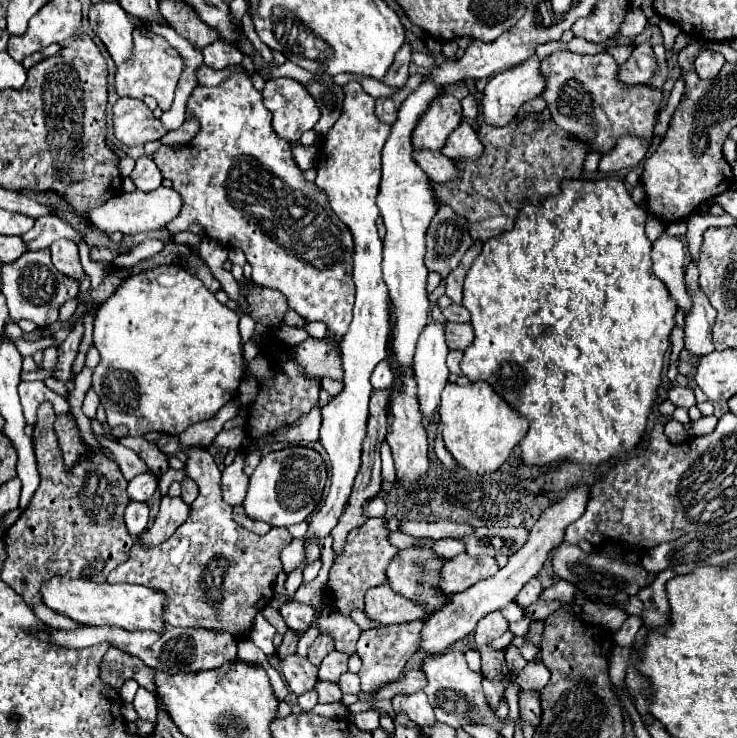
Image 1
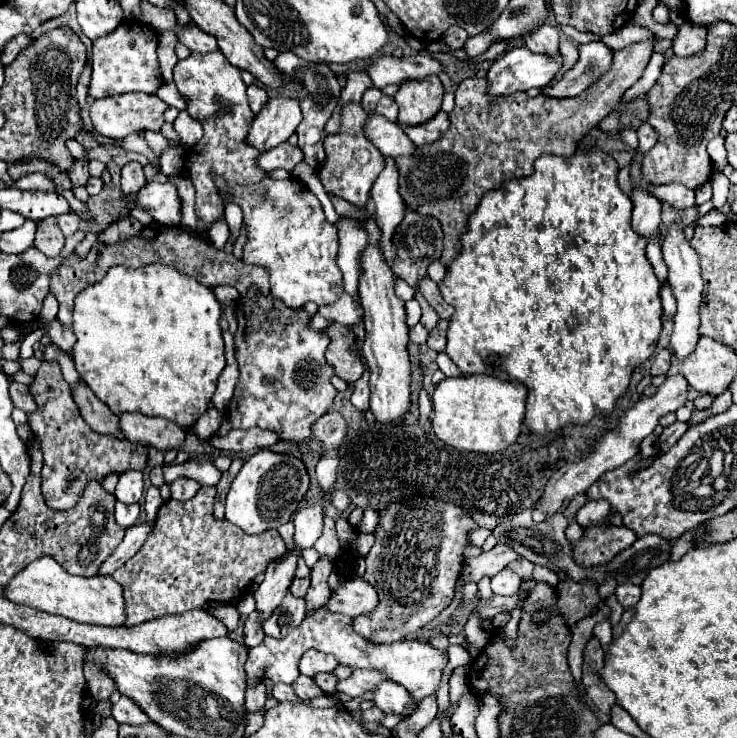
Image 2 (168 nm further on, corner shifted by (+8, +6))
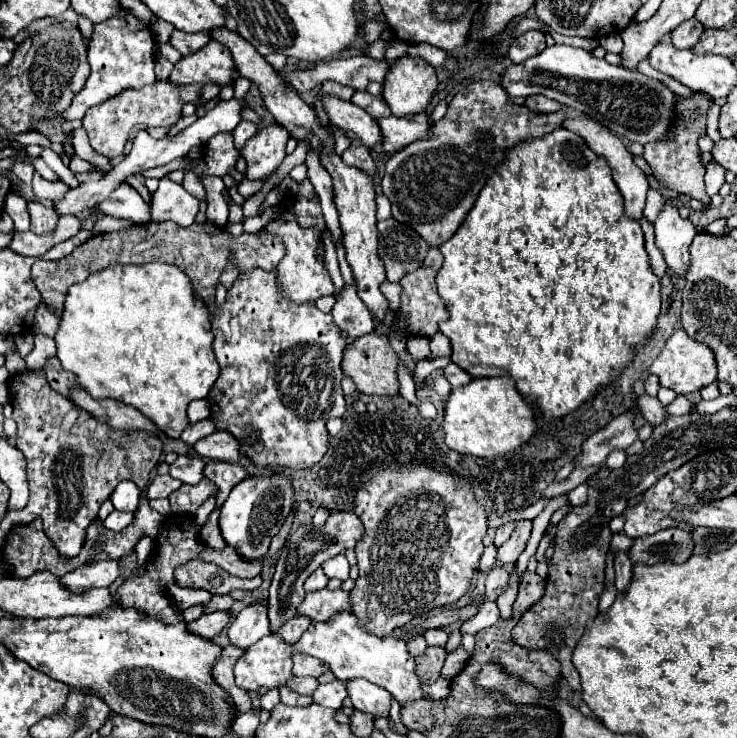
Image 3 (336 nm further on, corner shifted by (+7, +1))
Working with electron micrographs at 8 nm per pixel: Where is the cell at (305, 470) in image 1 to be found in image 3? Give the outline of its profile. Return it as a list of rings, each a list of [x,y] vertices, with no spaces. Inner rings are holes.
[[[281,475],[249,477],[237,483],[219,511],[219,529],[225,543],[237,549],[245,559],[257,559],[267,555],[271,539],[277,535],[279,527],[283,525],[287,513],[293,507],[293,501],[295,495],[291,483]]]

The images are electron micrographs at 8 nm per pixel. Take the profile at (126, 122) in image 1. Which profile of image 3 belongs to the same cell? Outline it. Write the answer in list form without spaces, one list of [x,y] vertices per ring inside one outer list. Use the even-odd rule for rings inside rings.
[[[159,79],[157,83],[149,85],[149,87],[141,87],[137,89],[129,89],[129,91],[121,91],[121,95],[115,95],[113,99],[107,99],[105,103],[99,103],[95,107],[91,107],[85,117],[83,117],[83,129],[89,135],[89,143],[91,147],[105,155],[105,157],[117,157],[123,155],[123,147],[127,141],[127,131],[137,125],[155,125],[155,127],[173,127],[179,117],[181,117],[181,109],[185,103],[195,103],[201,105],[201,89],[203,87],[173,87],[173,83],[169,83],[169,79]]]

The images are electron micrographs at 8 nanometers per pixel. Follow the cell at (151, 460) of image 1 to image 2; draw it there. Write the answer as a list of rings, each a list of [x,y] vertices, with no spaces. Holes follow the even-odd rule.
[[[84,382],[72,390],[72,396],[82,418],[88,422],[88,426],[92,426],[92,430],[98,434],[120,434],[120,422],[116,422],[116,414],[104,402],[100,402]]]

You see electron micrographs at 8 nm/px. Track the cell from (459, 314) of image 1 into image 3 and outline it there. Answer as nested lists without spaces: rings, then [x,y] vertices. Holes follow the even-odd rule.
[[[429,249],[429,255],[425,255],[421,267],[417,271],[407,273],[399,281],[399,285],[403,287],[403,291],[401,291],[401,305],[399,305],[397,313],[401,313],[401,315],[407,317],[407,331],[411,335],[433,337],[437,333],[439,321],[445,321],[447,319],[445,305],[441,303],[441,297],[437,295],[437,285],[435,285],[435,275],[441,269],[441,263],[443,263],[441,251],[439,249]]]

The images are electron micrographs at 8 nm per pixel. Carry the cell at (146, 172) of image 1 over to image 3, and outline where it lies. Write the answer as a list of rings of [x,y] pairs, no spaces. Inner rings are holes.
[[[121,183],[113,191],[113,195],[109,195],[109,199],[105,199],[101,203],[101,213],[103,215],[117,217],[117,219],[127,219],[127,221],[131,221],[135,225],[141,225],[141,223],[149,223],[151,221],[149,205],[127,183]]]

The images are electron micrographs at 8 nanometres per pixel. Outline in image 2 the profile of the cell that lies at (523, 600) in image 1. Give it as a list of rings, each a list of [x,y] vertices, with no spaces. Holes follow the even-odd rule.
[[[506,568],[492,578],[492,592],[498,596],[512,596],[518,592],[520,584],[522,584],[522,578],[514,570]]]

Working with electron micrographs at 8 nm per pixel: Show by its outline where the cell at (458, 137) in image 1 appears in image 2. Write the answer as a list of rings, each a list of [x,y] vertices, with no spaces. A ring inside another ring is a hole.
[[[440,112],[430,122],[420,124],[420,126],[408,126],[404,128],[404,132],[408,134],[412,142],[416,142],[416,146],[424,146],[424,144],[432,144],[438,138],[442,138],[442,134],[448,132],[448,126],[450,126],[448,114]]]

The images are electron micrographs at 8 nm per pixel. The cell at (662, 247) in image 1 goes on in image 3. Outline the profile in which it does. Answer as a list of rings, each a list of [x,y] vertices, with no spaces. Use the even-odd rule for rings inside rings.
[[[567,117],[563,119],[561,123],[565,129],[581,135],[585,139],[585,143],[593,149],[593,153],[601,155],[609,167],[611,167],[611,173],[613,173],[613,181],[617,185],[617,189],[621,191],[623,199],[625,199],[625,213],[633,219],[641,219],[643,215],[643,209],[645,209],[645,195],[647,195],[647,189],[649,189],[649,183],[647,183],[647,177],[643,175],[643,171],[633,163],[633,157],[631,153],[625,149],[625,145],[621,143],[621,139],[617,135],[613,135],[609,129],[601,127],[599,123],[587,119],[587,117]]]

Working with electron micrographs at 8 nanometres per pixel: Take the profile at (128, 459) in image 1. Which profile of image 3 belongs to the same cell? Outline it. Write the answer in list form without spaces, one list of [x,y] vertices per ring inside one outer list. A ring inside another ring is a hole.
[[[157,475],[147,488],[147,497],[149,500],[168,498],[177,487],[181,487],[181,481],[173,479],[171,475]]]

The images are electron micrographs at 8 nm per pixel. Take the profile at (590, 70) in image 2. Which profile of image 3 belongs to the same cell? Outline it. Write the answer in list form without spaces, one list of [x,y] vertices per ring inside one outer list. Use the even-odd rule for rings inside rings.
[[[535,95],[535,97],[527,97],[525,105],[535,111],[535,113],[551,113],[551,111],[559,111],[563,105],[553,101],[553,99],[545,99],[543,95]]]

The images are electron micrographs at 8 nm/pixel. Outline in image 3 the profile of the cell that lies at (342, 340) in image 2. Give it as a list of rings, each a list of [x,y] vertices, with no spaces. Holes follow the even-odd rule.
[[[375,331],[369,335],[363,335],[359,339],[355,339],[353,345],[345,347],[345,355],[343,355],[343,371],[345,375],[349,375],[355,385],[357,391],[365,393],[365,395],[385,395],[385,397],[395,397],[399,395],[399,379],[397,379],[397,353],[391,349],[389,339],[377,335]]]

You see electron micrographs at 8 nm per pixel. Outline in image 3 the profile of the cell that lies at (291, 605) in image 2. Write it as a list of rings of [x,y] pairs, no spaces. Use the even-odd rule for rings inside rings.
[[[335,511],[329,515],[323,527],[315,527],[313,523],[303,523],[297,527],[295,533],[289,535],[285,541],[285,547],[277,553],[277,563],[275,563],[275,575],[269,587],[269,621],[271,621],[271,631],[277,631],[285,621],[293,619],[297,605],[305,597],[303,583],[307,577],[323,565],[323,561],[339,555],[343,549],[351,551],[355,543],[363,537],[363,523],[357,519],[355,513],[351,511]]]

